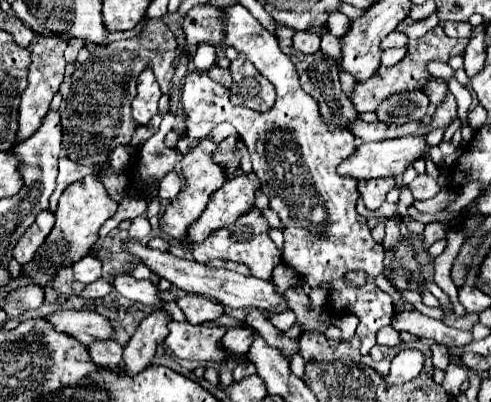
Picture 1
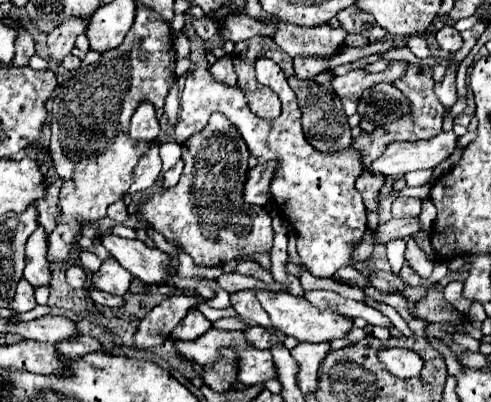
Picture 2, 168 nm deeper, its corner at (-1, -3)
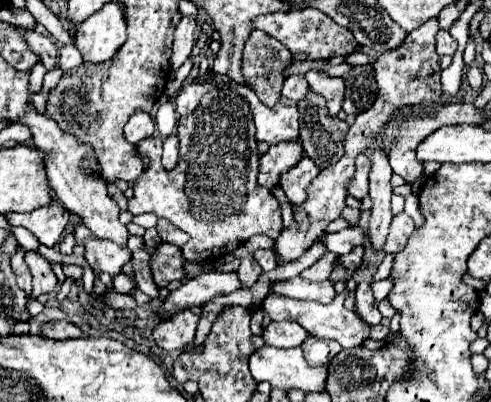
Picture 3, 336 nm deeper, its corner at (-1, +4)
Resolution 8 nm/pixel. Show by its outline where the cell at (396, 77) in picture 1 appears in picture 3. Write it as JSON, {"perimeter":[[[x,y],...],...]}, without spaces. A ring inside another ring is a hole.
{"perimeter":[[[308,71],[304,77],[310,89],[326,99],[326,109],[332,115],[338,115],[338,111],[342,109],[342,99],[344,99],[344,81],[340,81],[340,77],[328,77],[318,71]]]}

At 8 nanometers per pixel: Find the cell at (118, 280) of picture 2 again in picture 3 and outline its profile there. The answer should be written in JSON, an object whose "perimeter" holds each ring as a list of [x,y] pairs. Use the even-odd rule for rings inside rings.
{"perimeter":[[[102,239],[84,241],[84,259],[98,275],[100,273],[118,275],[122,271],[122,265],[130,261],[130,257],[132,255],[126,245],[114,245],[112,241],[102,241]]]}

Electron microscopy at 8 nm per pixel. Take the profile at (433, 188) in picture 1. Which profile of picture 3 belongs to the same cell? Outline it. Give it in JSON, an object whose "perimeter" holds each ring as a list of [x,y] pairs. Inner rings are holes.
{"perimeter":[[[400,213],[398,217],[394,217],[394,219],[392,219],[392,225],[390,225],[388,241],[386,241],[386,245],[384,245],[384,251],[386,251],[386,253],[392,253],[392,255],[400,253],[400,251],[406,247],[408,237],[412,235],[414,229],[416,229],[416,227],[414,227],[414,221],[412,221],[410,215]]]}

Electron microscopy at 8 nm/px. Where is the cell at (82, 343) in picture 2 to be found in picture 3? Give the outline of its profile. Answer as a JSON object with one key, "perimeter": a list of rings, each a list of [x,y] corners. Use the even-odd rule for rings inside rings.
{"perimeter":[[[56,319],[56,321],[48,321],[40,327],[42,335],[48,337],[48,339],[74,339],[74,337],[82,337],[84,333],[72,325],[70,321],[66,319]]]}

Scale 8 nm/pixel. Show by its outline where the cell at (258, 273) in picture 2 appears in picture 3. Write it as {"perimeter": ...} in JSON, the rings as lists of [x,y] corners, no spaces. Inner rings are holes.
{"perimeter":[[[258,249],[256,253],[254,253],[254,257],[256,257],[256,261],[260,263],[260,267],[264,269],[264,271],[270,271],[270,269],[274,269],[278,263],[276,263],[276,253],[274,253],[274,249]]]}

